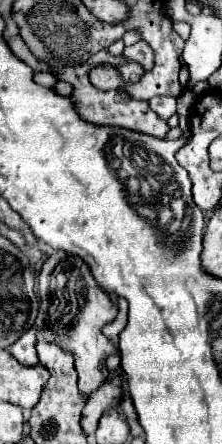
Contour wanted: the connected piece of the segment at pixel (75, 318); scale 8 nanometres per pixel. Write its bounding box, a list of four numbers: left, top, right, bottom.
[37,250,117,394]

